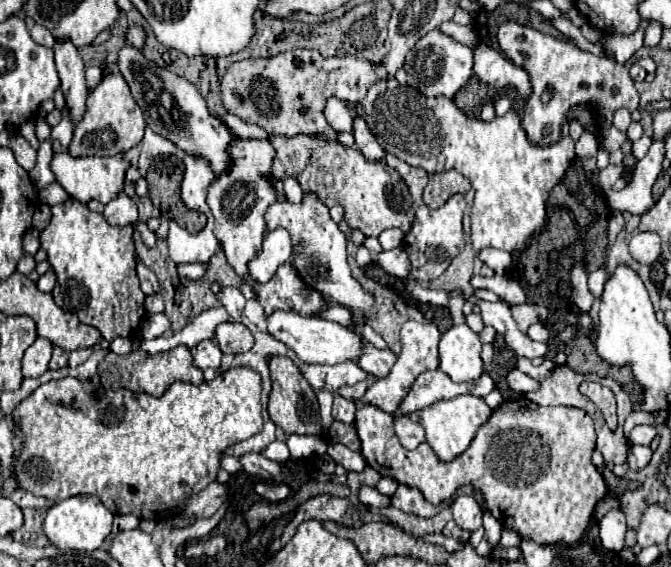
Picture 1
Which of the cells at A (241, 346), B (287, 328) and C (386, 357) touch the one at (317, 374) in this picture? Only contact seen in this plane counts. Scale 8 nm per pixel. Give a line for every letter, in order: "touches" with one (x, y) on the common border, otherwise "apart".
A: apart
B: touches (330, 364)
C: touches (360, 368)

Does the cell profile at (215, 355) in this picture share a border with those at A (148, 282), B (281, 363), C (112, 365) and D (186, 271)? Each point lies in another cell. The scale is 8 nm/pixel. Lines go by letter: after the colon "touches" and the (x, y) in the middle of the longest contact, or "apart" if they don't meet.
A: apart
B: apart
C: touches (193, 361)
D: apart

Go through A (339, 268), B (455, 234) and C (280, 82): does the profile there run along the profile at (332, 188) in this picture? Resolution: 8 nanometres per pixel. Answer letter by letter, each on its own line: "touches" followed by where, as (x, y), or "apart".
A: touches (317, 195)
B: touches (408, 191)
C: touches (304, 135)

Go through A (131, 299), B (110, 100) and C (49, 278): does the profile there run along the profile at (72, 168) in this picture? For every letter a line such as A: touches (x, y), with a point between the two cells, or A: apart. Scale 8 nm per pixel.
A: touches (78, 200)
B: touches (92, 155)
C: apart

